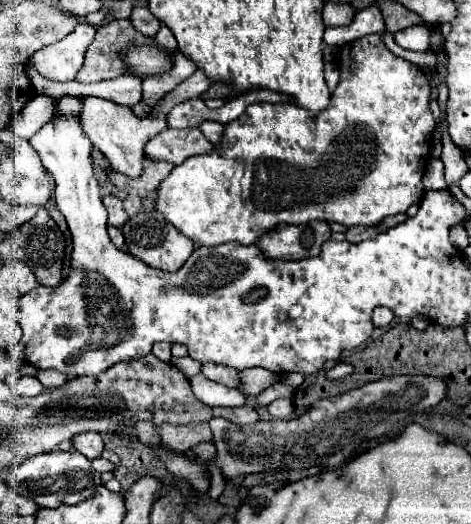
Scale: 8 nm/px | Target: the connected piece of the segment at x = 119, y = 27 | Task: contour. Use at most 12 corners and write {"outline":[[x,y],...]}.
{"outline":[[130,19],[96,29],[78,81],[126,73],[120,49],[144,43]]}

